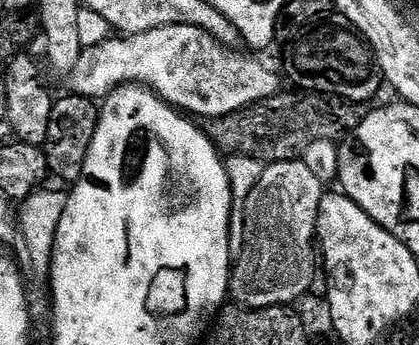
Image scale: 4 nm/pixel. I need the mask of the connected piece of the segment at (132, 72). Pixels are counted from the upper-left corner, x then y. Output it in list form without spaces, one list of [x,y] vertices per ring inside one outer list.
[[[168,25],[167,27],[155,27],[146,33],[130,33],[128,35],[113,35],[109,40],[104,41],[101,45],[92,46],[88,50],[89,58],[81,65],[81,89],[79,89],[80,96],[92,97],[94,99],[104,99],[110,93],[119,88],[121,85],[131,85],[134,83],[148,83],[156,91],[158,96],[168,101],[170,105],[184,111],[186,114],[192,115],[197,119],[208,119],[211,117],[222,117],[228,113],[234,113],[240,109],[245,109],[248,105],[253,105],[257,101],[262,101],[268,97],[275,97],[278,93],[282,92],[283,85],[281,85],[281,77],[273,69],[268,69],[263,62],[260,61],[260,56],[250,55],[248,52],[237,53],[236,48],[230,47],[220,40],[218,37],[212,37],[207,31],[195,27],[194,25]]]

